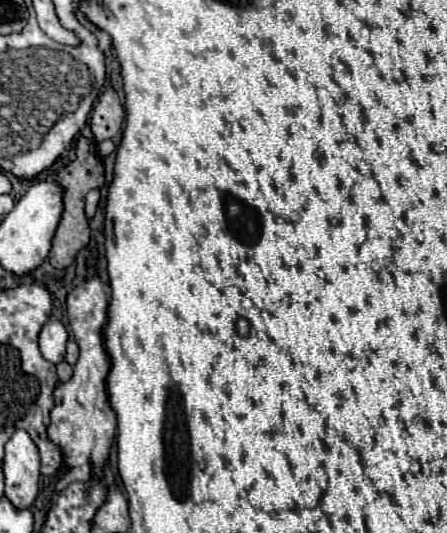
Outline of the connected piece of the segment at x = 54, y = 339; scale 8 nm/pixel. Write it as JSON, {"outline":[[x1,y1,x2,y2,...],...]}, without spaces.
{"outline":[[50,320,48,324,44,324,44,328,42,328,42,332,40,332,40,338,38,338,38,344,40,344,42,356,44,356,48,362,58,364,58,362,64,360,66,342,68,342,68,332,66,332,66,328,62,326,62,322]]}

